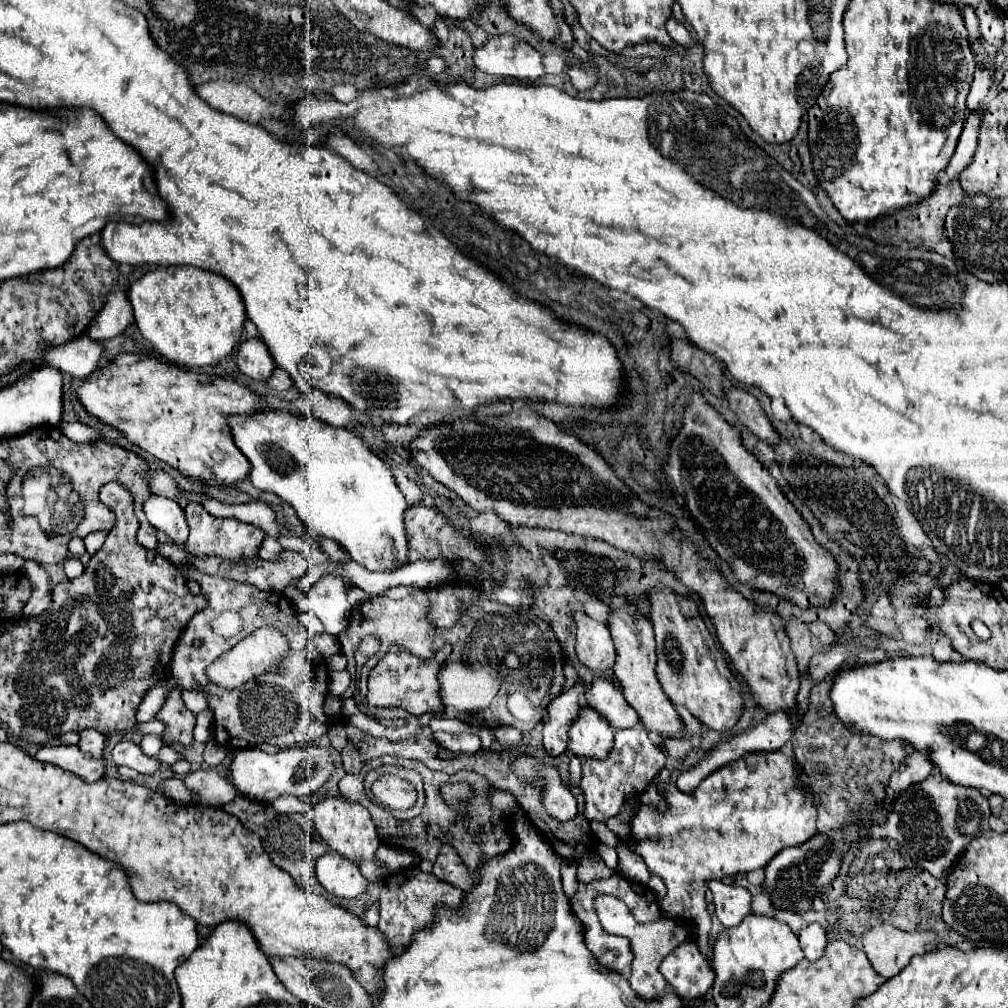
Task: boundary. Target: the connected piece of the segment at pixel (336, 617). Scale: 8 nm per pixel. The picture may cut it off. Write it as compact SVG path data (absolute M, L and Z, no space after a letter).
M330 574L320 578L303 596L296 590L296 584L286 586L284 594L298 611L314 612L320 618L326 634L338 636L348 626L352 606L346 598L346 584L340 576Z

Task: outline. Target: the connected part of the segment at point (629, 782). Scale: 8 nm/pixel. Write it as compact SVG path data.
M634 726L628 730L620 730L614 736L614 748L604 762L584 760L582 762L582 782L580 788L584 792L586 810L584 816L588 821L605 822L617 815L626 798L632 792L644 792L646 786L654 780L654 776L664 768L666 756L664 752L648 738L648 732L642 726Z

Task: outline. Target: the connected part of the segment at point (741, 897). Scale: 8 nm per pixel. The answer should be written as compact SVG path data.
M712 880L708 884L708 888L714 896L716 918L726 928L738 926L748 914L752 914L752 896L746 888L742 888L738 884L726 886L726 884L716 882L716 880Z

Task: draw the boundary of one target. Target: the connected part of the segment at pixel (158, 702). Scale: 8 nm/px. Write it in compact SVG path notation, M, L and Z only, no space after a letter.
M171 676L168 680L159 682L148 690L136 711L137 722L143 723L155 720L155 716L163 706L168 692L177 687L179 686L176 680Z

